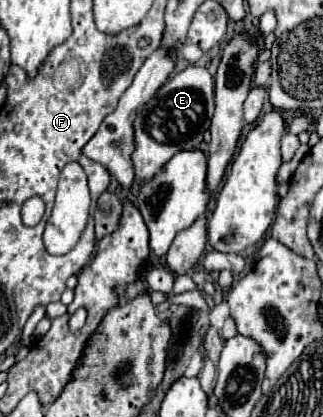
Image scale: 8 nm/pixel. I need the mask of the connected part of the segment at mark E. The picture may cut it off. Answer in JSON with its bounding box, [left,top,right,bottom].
[134,65,214,179]

